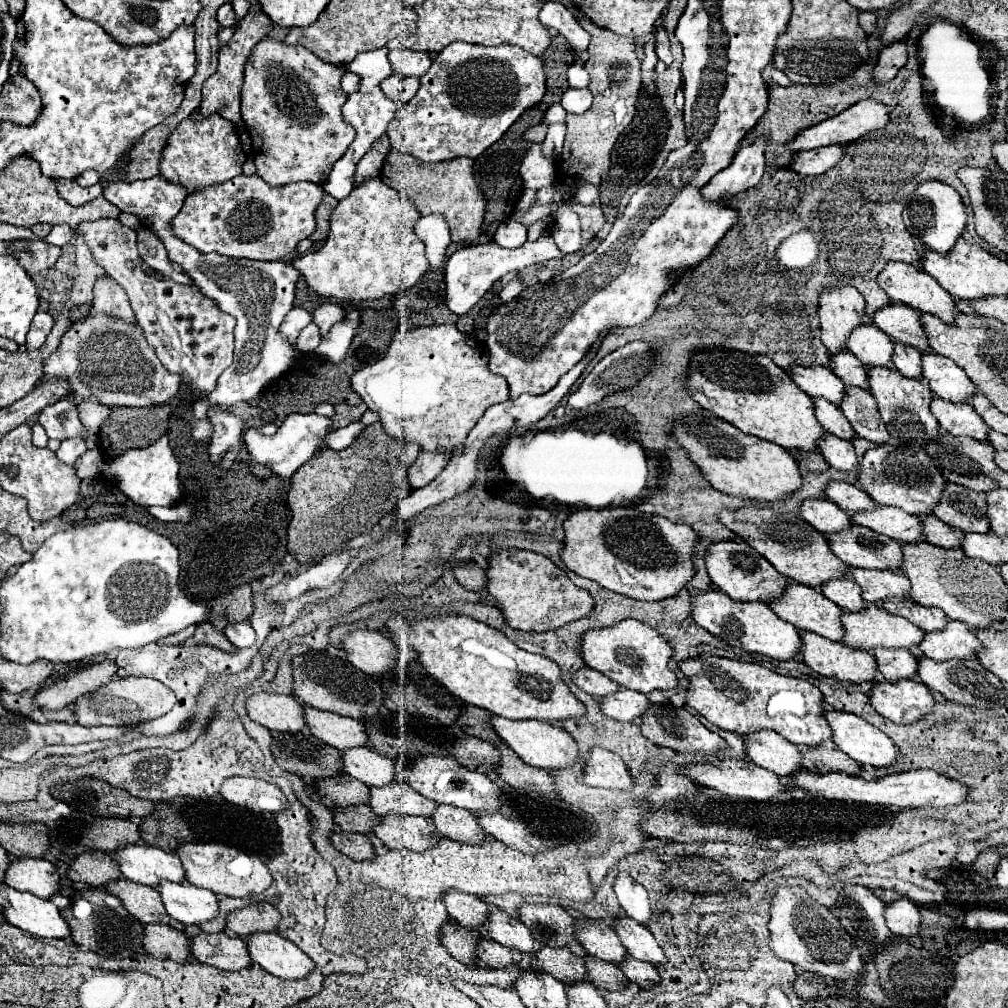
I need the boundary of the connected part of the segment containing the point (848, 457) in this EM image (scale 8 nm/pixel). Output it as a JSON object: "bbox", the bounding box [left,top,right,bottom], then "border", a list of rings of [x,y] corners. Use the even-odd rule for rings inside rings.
{"bbox":[820,433,858,471],"border":[[[826,433],[826,439],[820,445],[820,453],[830,463],[830,467],[834,467],[838,471],[852,471],[858,467],[854,445],[850,441],[838,439],[830,433]]]}

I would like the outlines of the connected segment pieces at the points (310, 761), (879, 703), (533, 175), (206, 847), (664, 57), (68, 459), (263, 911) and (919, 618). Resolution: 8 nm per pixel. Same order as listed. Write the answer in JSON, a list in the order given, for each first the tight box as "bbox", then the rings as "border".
[{"bbox":[272,733,342,779],"border":[[[274,733],[274,745],[272,753],[276,763],[300,777],[310,777],[310,779],[328,779],[338,773],[342,773],[342,755],[338,749],[322,743],[316,739],[312,733]]]},{"bbox":[870,681,936,725],"border":[[[876,681],[874,689],[870,693],[870,701],[874,705],[874,709],[884,715],[886,719],[890,719],[896,725],[910,725],[920,721],[924,715],[932,713],[936,699],[932,695],[932,691],[922,683],[922,681],[898,681],[898,685],[888,683],[888,681]]]},{"bbox":[520,143,556,189],"border":[[[534,143],[526,157],[522,159],[522,167],[520,167],[520,175],[524,179],[524,185],[528,189],[540,189],[552,183],[556,169],[554,165],[542,155],[542,143]]]},{"bbox":[178,843,272,897],"border":[[[186,843],[178,849],[178,857],[186,869],[186,881],[196,887],[210,889],[216,895],[254,897],[272,885],[272,875],[260,857],[236,851],[222,843]]]},{"bbox":[656,27,672,65],"border":[[[660,27],[656,29],[656,55],[660,61],[664,61],[666,65],[672,63],[672,53],[670,53],[670,41],[668,41],[668,35],[666,31]]]},{"bbox":[56,439,87,465],"border":[[[70,439],[70,441],[62,441],[60,449],[56,451],[58,459],[64,461],[66,465],[76,465],[76,461],[80,459],[80,455],[84,454],[87,450],[86,443],[82,439]]]},{"bbox":[228,903,282,939],"border":[[[258,903],[244,907],[242,911],[234,911],[228,915],[228,929],[234,931],[238,937],[248,939],[254,933],[278,931],[282,915],[270,903]]]},{"bbox":[882,597,948,633],"border":[[[894,597],[894,601],[884,601],[882,603],[884,609],[892,615],[900,615],[904,619],[908,619],[910,623],[914,623],[916,627],[920,627],[926,633],[932,631],[942,631],[948,623],[948,617],[942,613],[942,609],[934,609],[934,607],[922,607],[918,603],[914,603],[912,599],[906,601],[898,601]]]}]

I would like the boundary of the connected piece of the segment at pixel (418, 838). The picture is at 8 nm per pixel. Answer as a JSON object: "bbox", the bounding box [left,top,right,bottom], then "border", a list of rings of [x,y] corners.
{"bbox":[374,815,440,851],"border":[[[414,815],[382,817],[382,823],[374,829],[374,835],[390,849],[410,849],[410,851],[432,849],[440,839],[430,819]]]}

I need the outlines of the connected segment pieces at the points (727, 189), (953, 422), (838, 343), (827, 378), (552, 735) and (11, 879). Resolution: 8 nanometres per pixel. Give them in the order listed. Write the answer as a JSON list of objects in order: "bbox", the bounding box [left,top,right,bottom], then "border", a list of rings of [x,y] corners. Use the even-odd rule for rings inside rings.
[{"bbox":[702,135,768,199],"border":[[[760,135],[754,143],[740,147],[734,161],[710,179],[710,183],[702,189],[702,195],[706,199],[730,199],[736,193],[758,185],[766,167],[766,143],[768,137]]]},{"bbox":[930,399,988,441],"border":[[[932,399],[930,405],[934,417],[938,419],[940,427],[948,431],[954,437],[966,435],[976,441],[988,441],[988,425],[982,421],[982,417],[968,405],[954,405],[950,401]]]},{"bbox":[818,287,864,355],"border":[[[854,287],[826,289],[818,305],[822,343],[836,355],[846,349],[852,331],[864,323],[864,297]]]},{"bbox":[792,365,846,405],"border":[[[794,365],[792,379],[810,397],[822,397],[834,405],[840,405],[846,397],[846,387],[844,387],[842,379],[838,379],[828,367],[820,367],[820,365],[798,367],[798,365]]]},{"bbox":[492,715,578,769],"border":[[[498,715],[492,717],[492,725],[494,725],[496,733],[502,737],[502,741],[506,741],[506,745],[510,745],[532,767],[564,769],[564,767],[576,765],[576,761],[578,761],[578,743],[564,729],[558,729],[552,725],[542,725],[540,721],[510,721],[510,719],[502,719]]]},{"bbox":[6,857,62,899],"border":[[[30,857],[12,861],[12,869],[6,873],[6,885],[10,885],[12,889],[18,889],[18,891],[28,891],[40,899],[50,899],[50,897],[58,895],[62,889],[58,867],[46,859],[30,859]]]}]

